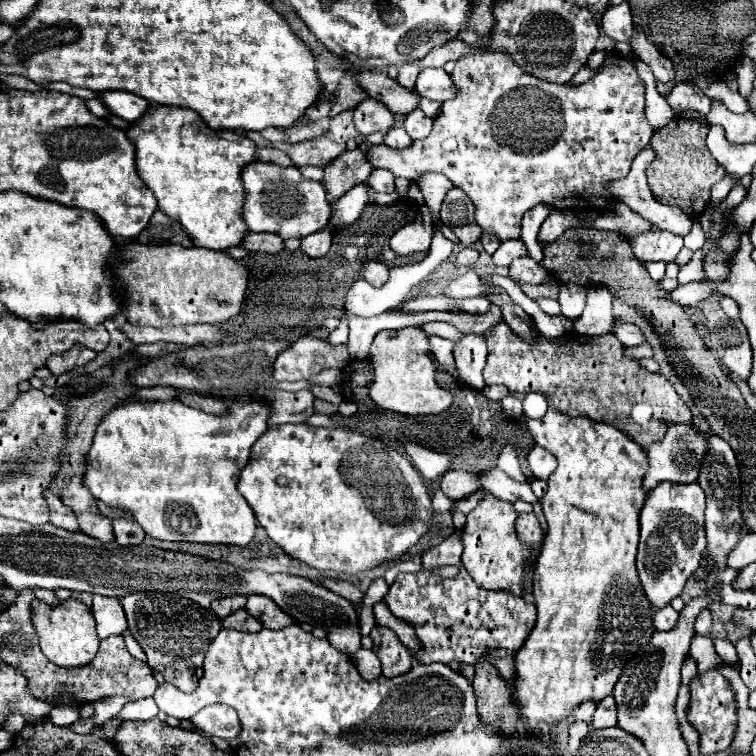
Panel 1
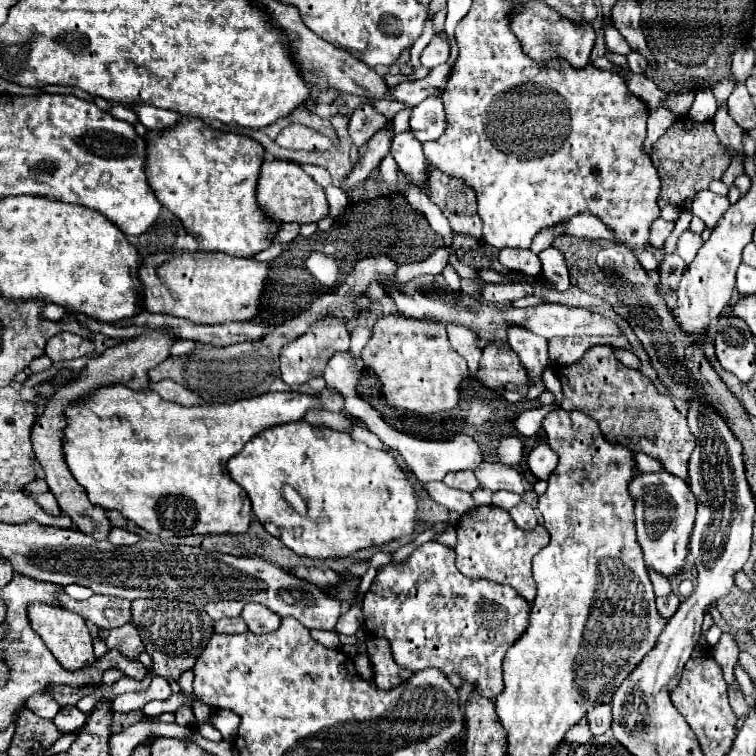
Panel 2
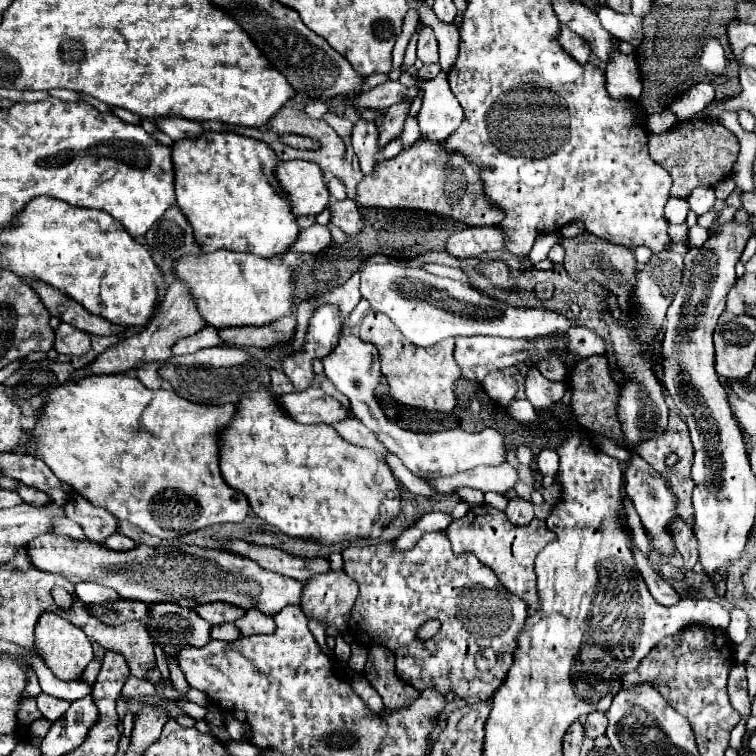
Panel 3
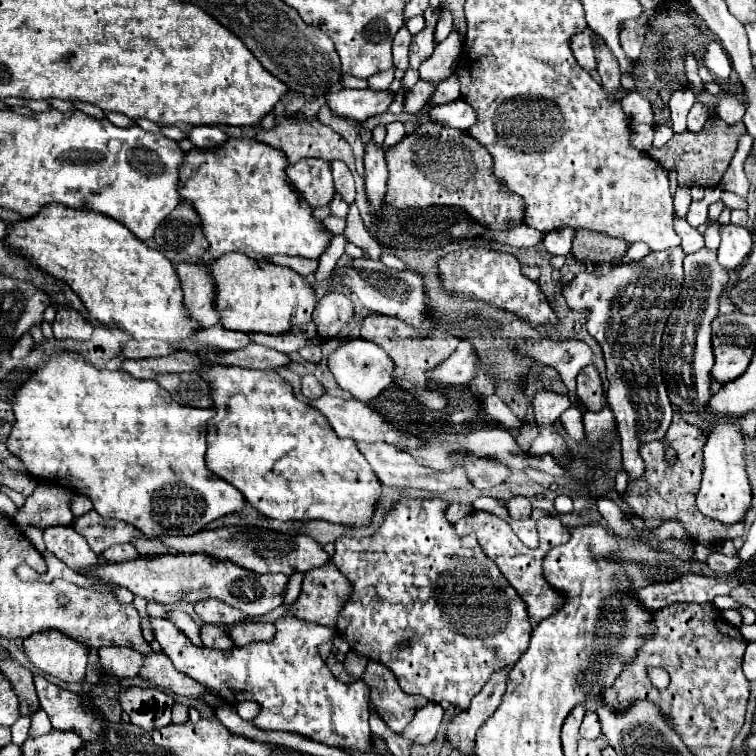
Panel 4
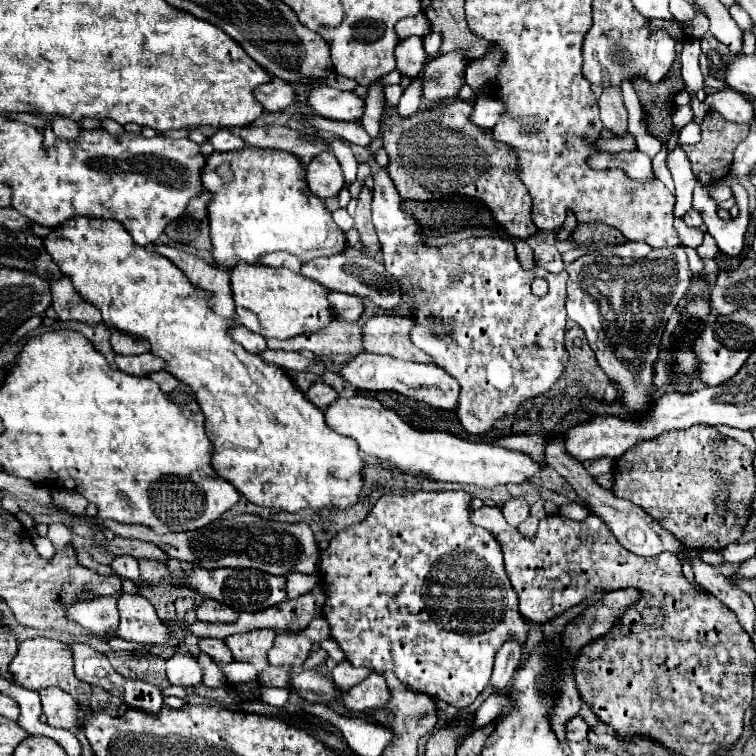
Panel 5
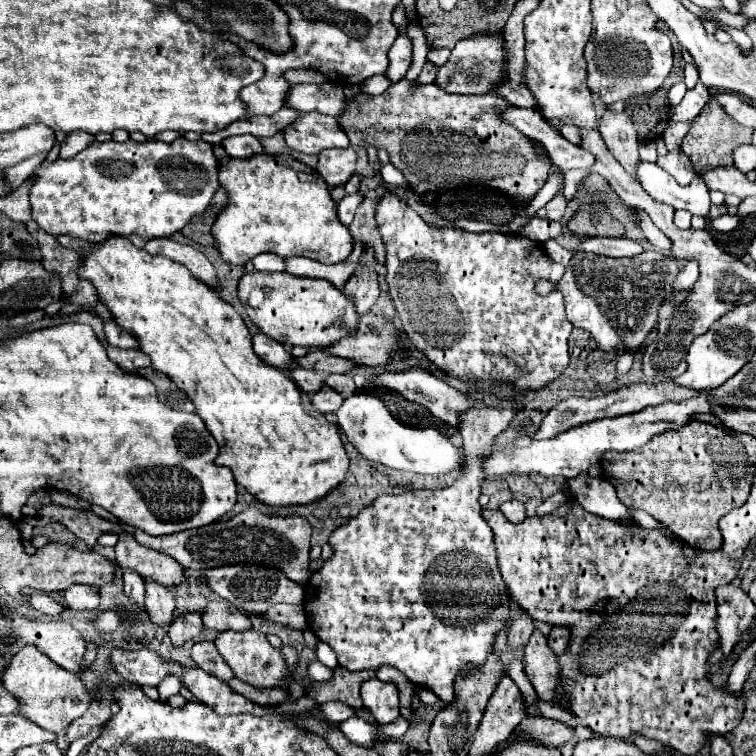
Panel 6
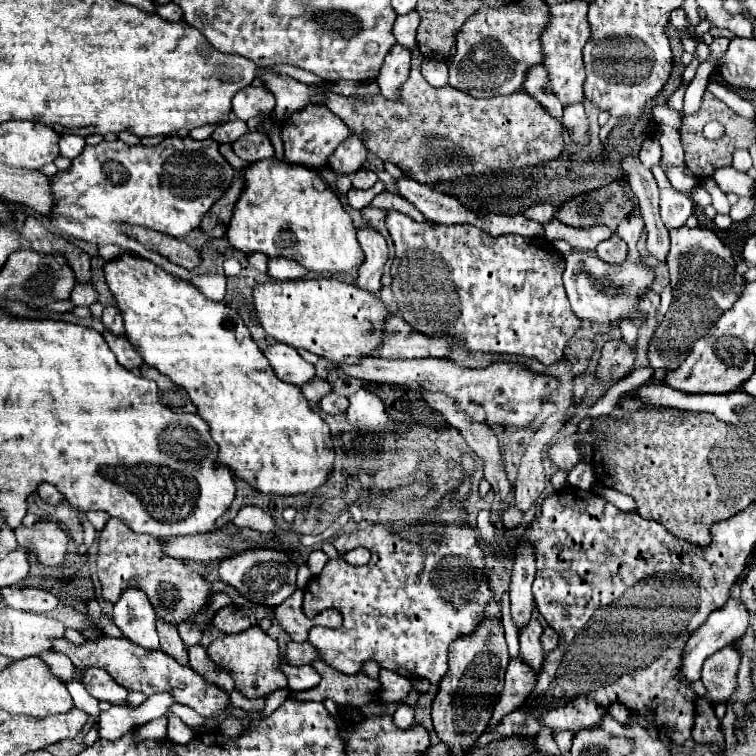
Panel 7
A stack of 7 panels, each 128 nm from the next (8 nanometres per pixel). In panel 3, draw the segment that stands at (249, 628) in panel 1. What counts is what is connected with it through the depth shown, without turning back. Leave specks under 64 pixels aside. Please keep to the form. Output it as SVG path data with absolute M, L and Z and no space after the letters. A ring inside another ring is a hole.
M216 624L210 630L210 638L214 640L224 640L224 642L234 642L240 638L240 630L234 624Z

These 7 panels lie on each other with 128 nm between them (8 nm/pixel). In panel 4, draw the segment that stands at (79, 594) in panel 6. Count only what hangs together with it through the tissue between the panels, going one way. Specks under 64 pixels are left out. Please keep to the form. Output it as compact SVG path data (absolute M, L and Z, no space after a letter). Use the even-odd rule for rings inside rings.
M286 612L280 620L276 620L276 634L268 642L252 642L246 646L234 646L228 652L220 652L218 648L204 648L194 646L172 622L164 618L150 618L156 640L162 646L162 652L172 660L172 664L178 668L178 672L190 676L198 684L204 684L204 688L216 692L222 700L230 704L238 704L242 700L252 700L260 706L260 712L254 718L254 724L260 730L282 730L282 732L296 732L302 734L314 742L346 748L346 750L360 750L370 752L372 750L372 732L368 726L368 686L358 680L354 684L342 684L334 678L326 662L320 658L318 644L328 642L334 638L334 630L312 624L306 620L300 620Z

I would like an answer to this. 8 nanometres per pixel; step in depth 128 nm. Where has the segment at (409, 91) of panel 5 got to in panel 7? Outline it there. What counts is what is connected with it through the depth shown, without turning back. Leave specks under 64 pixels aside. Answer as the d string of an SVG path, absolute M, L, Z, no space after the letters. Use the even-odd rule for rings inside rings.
M424 60L422 62L422 76L432 86L446 86L448 84L448 68L446 62L440 60Z

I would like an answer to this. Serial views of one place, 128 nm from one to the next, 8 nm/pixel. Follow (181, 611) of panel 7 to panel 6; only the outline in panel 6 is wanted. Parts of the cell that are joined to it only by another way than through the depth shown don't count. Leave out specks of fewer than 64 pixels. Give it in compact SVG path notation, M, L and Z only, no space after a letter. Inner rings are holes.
M122 534L118 538L116 562L120 568L132 568L142 578L152 578L168 590L174 590L180 582L184 582L184 568L176 560L152 548L140 546L130 534Z

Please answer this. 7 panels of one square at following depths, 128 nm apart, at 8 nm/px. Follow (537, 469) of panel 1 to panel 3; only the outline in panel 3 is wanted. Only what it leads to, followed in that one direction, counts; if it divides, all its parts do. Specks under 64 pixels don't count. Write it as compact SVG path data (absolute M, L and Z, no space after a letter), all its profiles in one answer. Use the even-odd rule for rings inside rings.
M544 448L538 456L536 456L536 466L538 466L538 472L542 476L554 476L556 470L558 470L558 454L556 451Z

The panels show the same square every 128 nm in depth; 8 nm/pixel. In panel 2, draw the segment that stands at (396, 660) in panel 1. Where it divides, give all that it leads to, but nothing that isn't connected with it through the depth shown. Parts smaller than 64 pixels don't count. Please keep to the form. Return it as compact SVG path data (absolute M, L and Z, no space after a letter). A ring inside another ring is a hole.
M372 636L366 640L366 646L368 646L368 658L374 666L374 682L378 688L390 690L412 676L412 672L408 672L406 668L400 668L394 662L388 640Z

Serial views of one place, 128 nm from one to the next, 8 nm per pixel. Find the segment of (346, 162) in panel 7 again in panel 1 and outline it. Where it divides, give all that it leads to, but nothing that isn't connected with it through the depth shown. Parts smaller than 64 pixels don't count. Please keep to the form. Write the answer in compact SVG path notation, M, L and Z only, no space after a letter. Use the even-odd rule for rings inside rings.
M250 162L242 170L242 182L246 192L242 218L250 232L272 232L282 240L304 238L322 230L330 220L330 206L326 202L324 186L316 180L304 178L298 168Z

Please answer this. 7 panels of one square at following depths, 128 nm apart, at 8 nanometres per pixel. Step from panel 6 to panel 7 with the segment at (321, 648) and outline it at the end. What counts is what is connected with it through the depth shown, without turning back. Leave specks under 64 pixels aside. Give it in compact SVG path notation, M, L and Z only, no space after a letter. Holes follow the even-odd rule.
M290 642L288 644L288 650L286 650L286 658L288 658L288 664L310 664L314 660L322 660L320 652L316 652L316 648L312 648L312 644L308 642Z

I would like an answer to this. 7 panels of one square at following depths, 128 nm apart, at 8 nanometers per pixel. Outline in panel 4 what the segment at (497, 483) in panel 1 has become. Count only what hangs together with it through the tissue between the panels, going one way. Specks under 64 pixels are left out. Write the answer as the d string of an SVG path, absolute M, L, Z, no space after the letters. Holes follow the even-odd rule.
M356 442L356 446L366 456L366 460L372 466L372 470L380 478L380 482L386 484L386 486L418 488L418 490L430 490L430 492L446 492L446 490L452 490L452 488L472 488L472 480L468 478L468 474L462 468L456 468L452 472L436 472L436 470L430 470L430 468L418 464L412 454L400 452L398 448L392 448L390 444L364 444L364 442Z

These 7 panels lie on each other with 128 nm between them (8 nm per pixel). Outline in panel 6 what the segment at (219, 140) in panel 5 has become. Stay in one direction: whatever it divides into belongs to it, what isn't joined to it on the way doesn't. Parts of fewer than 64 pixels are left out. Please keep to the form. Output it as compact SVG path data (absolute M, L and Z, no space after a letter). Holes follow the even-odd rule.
M252 134L242 136L228 136L222 140L222 148L232 158L250 158L254 154L262 154L262 146Z

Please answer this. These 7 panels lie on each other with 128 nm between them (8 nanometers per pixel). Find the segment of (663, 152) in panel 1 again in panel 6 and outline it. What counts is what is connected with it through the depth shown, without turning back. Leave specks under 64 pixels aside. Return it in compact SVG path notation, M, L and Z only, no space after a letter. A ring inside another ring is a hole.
M710 98L710 102L704 106L704 110L698 116L696 126L690 128L690 132L686 134L684 142L682 142L682 150L684 154L692 160L692 166L696 170L696 174L706 174L712 168L718 166L730 166L732 160L732 150L740 144L748 144L752 140L752 128L740 126L734 118L730 118L724 108L716 102L716 98Z

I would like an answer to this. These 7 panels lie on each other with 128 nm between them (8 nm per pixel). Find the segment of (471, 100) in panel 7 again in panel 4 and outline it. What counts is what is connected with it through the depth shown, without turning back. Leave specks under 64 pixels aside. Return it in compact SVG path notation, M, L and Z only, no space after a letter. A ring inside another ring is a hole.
M424 122L418 130L406 134L400 144L386 150L386 164L388 192L384 204L392 208L458 206L490 230L508 230L524 220L524 200L506 194L498 178L492 174L492 156L466 132Z

